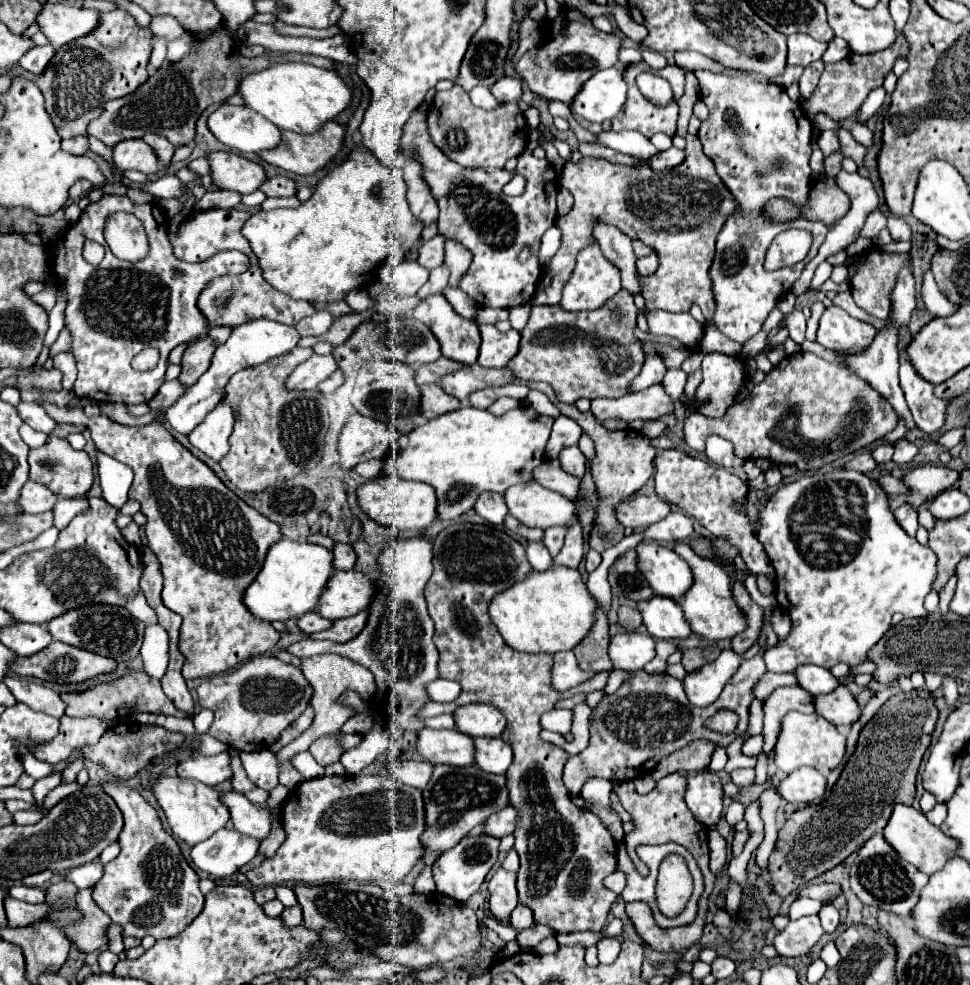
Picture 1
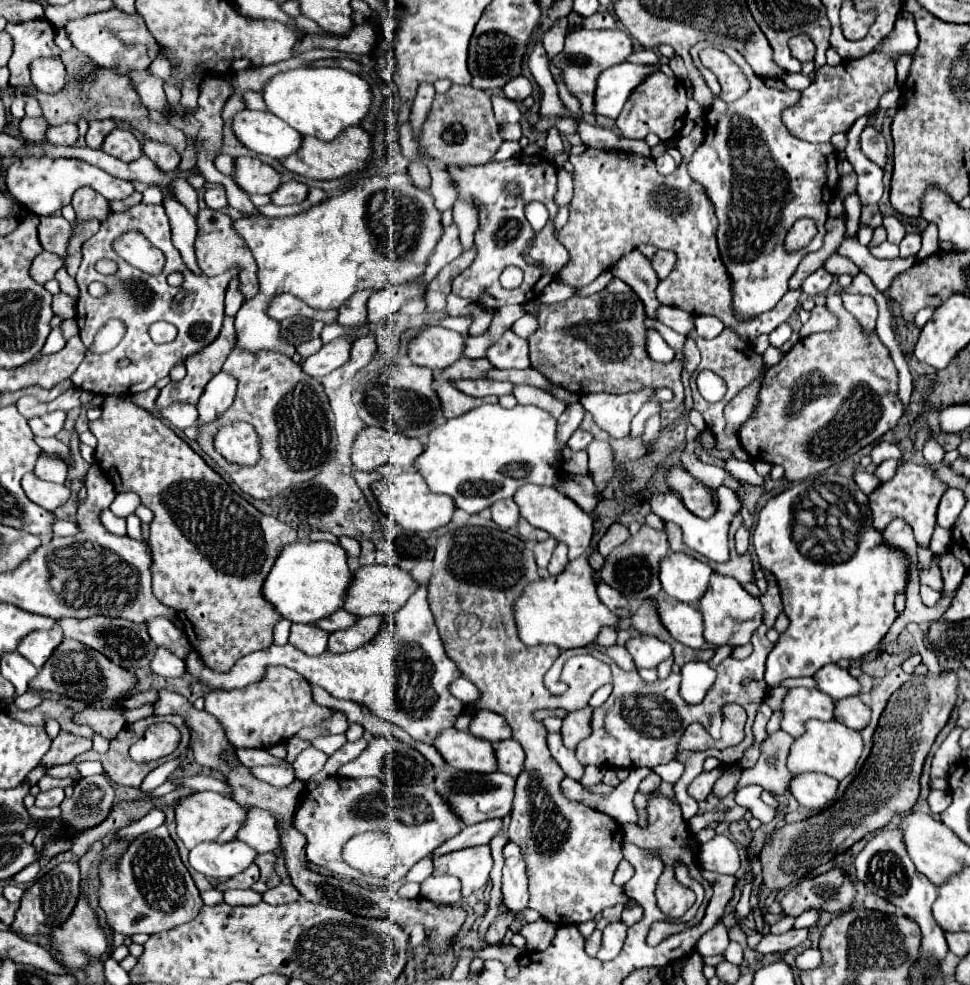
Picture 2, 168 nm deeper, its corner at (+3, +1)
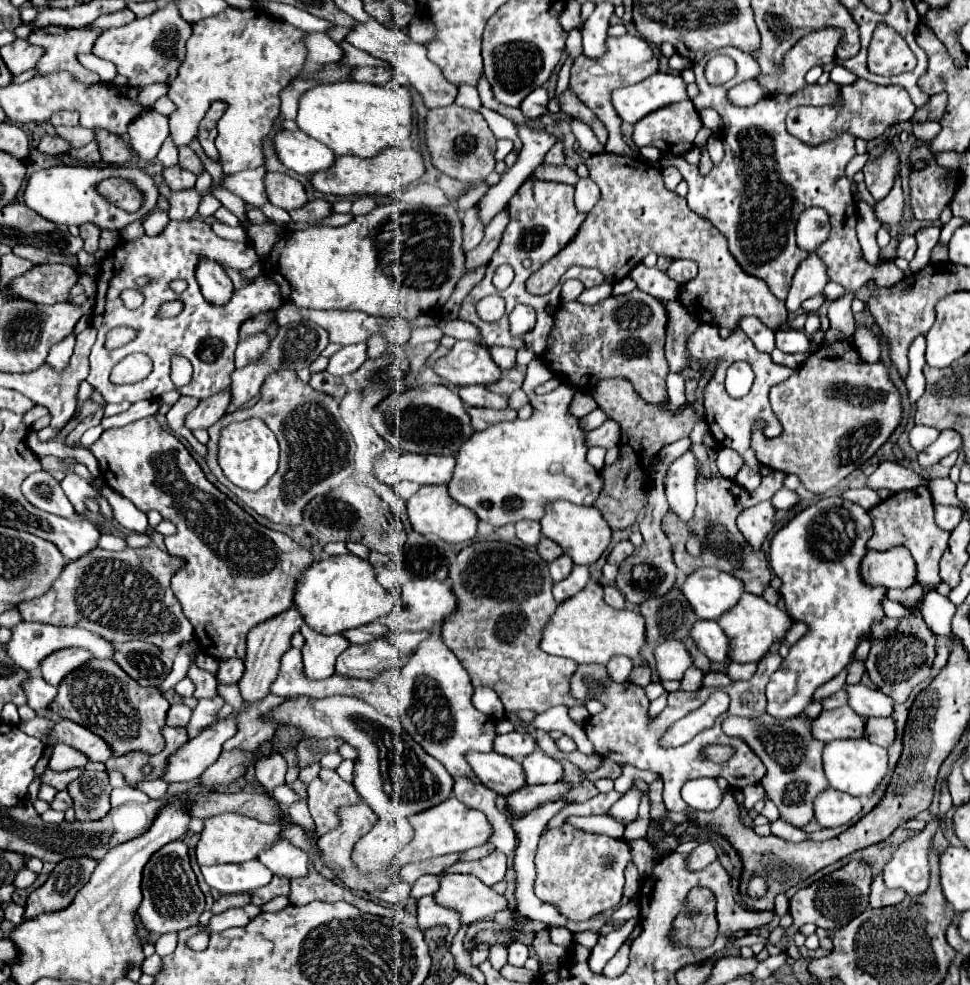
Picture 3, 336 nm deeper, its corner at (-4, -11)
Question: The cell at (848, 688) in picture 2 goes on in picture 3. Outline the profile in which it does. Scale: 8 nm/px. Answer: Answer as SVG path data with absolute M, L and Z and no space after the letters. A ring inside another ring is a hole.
M858 683L858 685L844 685L844 691L848 695L848 705L860 717L866 717L866 719L868 717L890 717L894 703L878 689L870 689Z

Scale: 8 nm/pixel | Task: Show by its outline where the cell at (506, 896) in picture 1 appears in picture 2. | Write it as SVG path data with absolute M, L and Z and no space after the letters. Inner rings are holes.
M501 905L499 907L499 915L495 917L495 921L491 923L491 927L487 931L487 945L501 945L503 939L505 939L507 929L511 925L511 921L513 921L511 919L511 913L507 911L505 905Z

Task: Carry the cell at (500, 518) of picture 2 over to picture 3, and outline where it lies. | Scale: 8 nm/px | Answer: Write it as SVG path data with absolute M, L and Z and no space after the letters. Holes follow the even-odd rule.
M518 521L516 523L516 537L524 541L526 545L536 545L536 541L542 537L540 523L538 521Z

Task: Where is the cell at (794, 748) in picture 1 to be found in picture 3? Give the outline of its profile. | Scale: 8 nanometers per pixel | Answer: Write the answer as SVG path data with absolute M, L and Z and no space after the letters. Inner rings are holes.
M844 739L826 743L822 751L822 763L824 763L824 775L832 789L850 793L854 797L870 797L876 785L886 775L888 753L884 747L874 745L868 739Z

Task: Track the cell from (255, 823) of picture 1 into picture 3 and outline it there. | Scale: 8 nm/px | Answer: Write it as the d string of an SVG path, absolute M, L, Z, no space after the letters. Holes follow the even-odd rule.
M280 839L272 847L260 851L258 861L262 861L272 873L282 877L302 877L308 871L308 855L296 849L290 841Z

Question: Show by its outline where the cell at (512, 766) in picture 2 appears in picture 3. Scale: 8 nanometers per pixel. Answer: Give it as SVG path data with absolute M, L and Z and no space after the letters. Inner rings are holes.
M540 749L524 757L522 761L526 785L540 785L540 783L556 783L562 777L562 767L552 757L544 755Z

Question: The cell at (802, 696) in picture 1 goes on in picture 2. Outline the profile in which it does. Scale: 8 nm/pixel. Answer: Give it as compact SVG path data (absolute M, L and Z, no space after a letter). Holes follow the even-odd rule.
M797 687L787 693L781 711L783 711L781 729L797 739L801 737L801 733L805 733L805 721L809 719L831 721L835 701L829 695L821 693L819 689Z

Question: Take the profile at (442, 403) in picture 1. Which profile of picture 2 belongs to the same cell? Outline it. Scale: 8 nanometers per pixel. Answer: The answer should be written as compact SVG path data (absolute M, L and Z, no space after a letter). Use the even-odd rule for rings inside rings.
M443 383L437 387L439 399L443 401L443 411L445 417L457 417L461 413L467 413L479 405L485 403L497 403L497 397L469 397L465 393L461 393L453 383Z

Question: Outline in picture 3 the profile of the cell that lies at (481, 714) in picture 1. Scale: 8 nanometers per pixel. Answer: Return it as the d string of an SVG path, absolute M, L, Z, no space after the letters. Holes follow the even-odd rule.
M512 731L506 735L498 735L494 739L494 751L500 755L508 755L512 759L526 757L536 749L536 741L526 731Z

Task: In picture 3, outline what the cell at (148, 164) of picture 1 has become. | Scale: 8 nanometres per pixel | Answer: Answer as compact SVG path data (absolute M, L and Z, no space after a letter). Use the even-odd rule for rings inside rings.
M96 131L96 141L100 143L102 161L110 165L126 165L134 157L134 151L126 141L108 131Z

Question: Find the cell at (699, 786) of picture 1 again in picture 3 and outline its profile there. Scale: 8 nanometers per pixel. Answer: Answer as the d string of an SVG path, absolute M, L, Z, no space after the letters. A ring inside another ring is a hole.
M696 779L684 785L682 799L690 809L714 811L722 801L722 789L718 787L716 779Z

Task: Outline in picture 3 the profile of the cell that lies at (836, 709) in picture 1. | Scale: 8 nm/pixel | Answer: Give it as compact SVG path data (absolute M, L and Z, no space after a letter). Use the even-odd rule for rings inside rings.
M872 717L866 721L864 727L864 737L880 747L890 747L896 735L896 727L894 727L894 719L890 717Z

